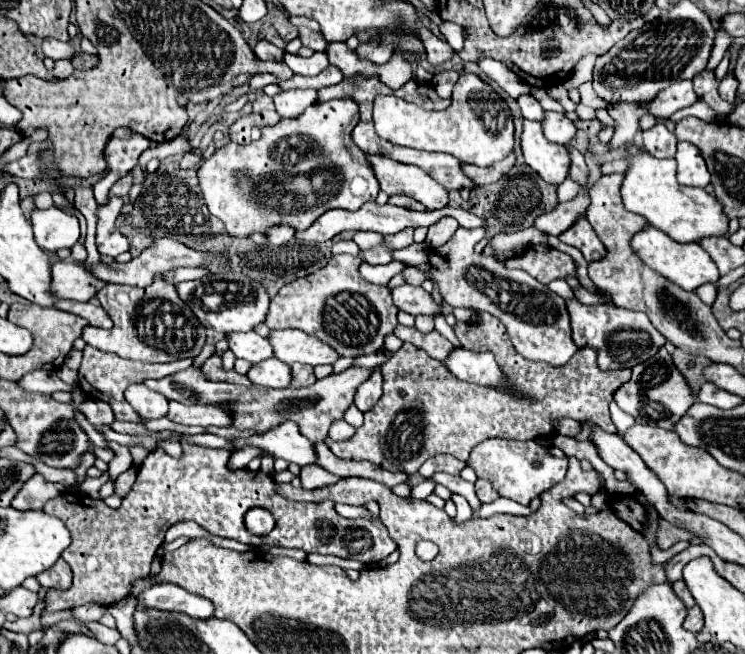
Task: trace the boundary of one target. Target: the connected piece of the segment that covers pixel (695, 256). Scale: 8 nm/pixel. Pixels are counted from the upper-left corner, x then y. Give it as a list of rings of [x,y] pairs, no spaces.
[[[643,227],[637,235],[633,235],[631,247],[639,255],[639,259],[645,265],[649,265],[657,275],[669,279],[675,285],[681,285],[681,289],[685,289],[685,291],[695,291],[699,285],[703,285],[707,281],[717,283],[717,279],[719,279],[719,271],[717,271],[715,263],[711,261],[707,251],[701,249],[699,243],[677,243],[655,227]]]

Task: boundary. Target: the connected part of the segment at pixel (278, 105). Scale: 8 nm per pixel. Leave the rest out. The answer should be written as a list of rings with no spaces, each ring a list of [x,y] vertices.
[[[293,89],[293,91],[275,95],[273,101],[275,101],[275,109],[281,117],[297,117],[309,105],[313,105],[317,101],[317,91],[315,89]]]

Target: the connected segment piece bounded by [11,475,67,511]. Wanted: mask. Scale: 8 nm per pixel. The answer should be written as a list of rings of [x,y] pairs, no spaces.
[[[33,475],[23,487],[21,491],[15,495],[13,499],[13,507],[19,511],[27,511],[27,509],[41,509],[49,499],[55,499],[57,495],[63,495],[67,491],[65,485],[61,483],[49,483],[45,481],[41,475]]]

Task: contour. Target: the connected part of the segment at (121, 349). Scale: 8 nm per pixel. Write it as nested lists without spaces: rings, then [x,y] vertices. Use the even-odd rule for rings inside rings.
[[[157,275],[155,281],[143,289],[105,283],[103,291],[97,293],[97,299],[115,325],[111,329],[97,329],[91,325],[83,327],[81,339],[91,347],[117,353],[125,359],[169,363],[183,357],[195,357],[205,345],[205,327],[197,321],[187,303],[179,299],[175,285],[165,283],[161,275]]]

